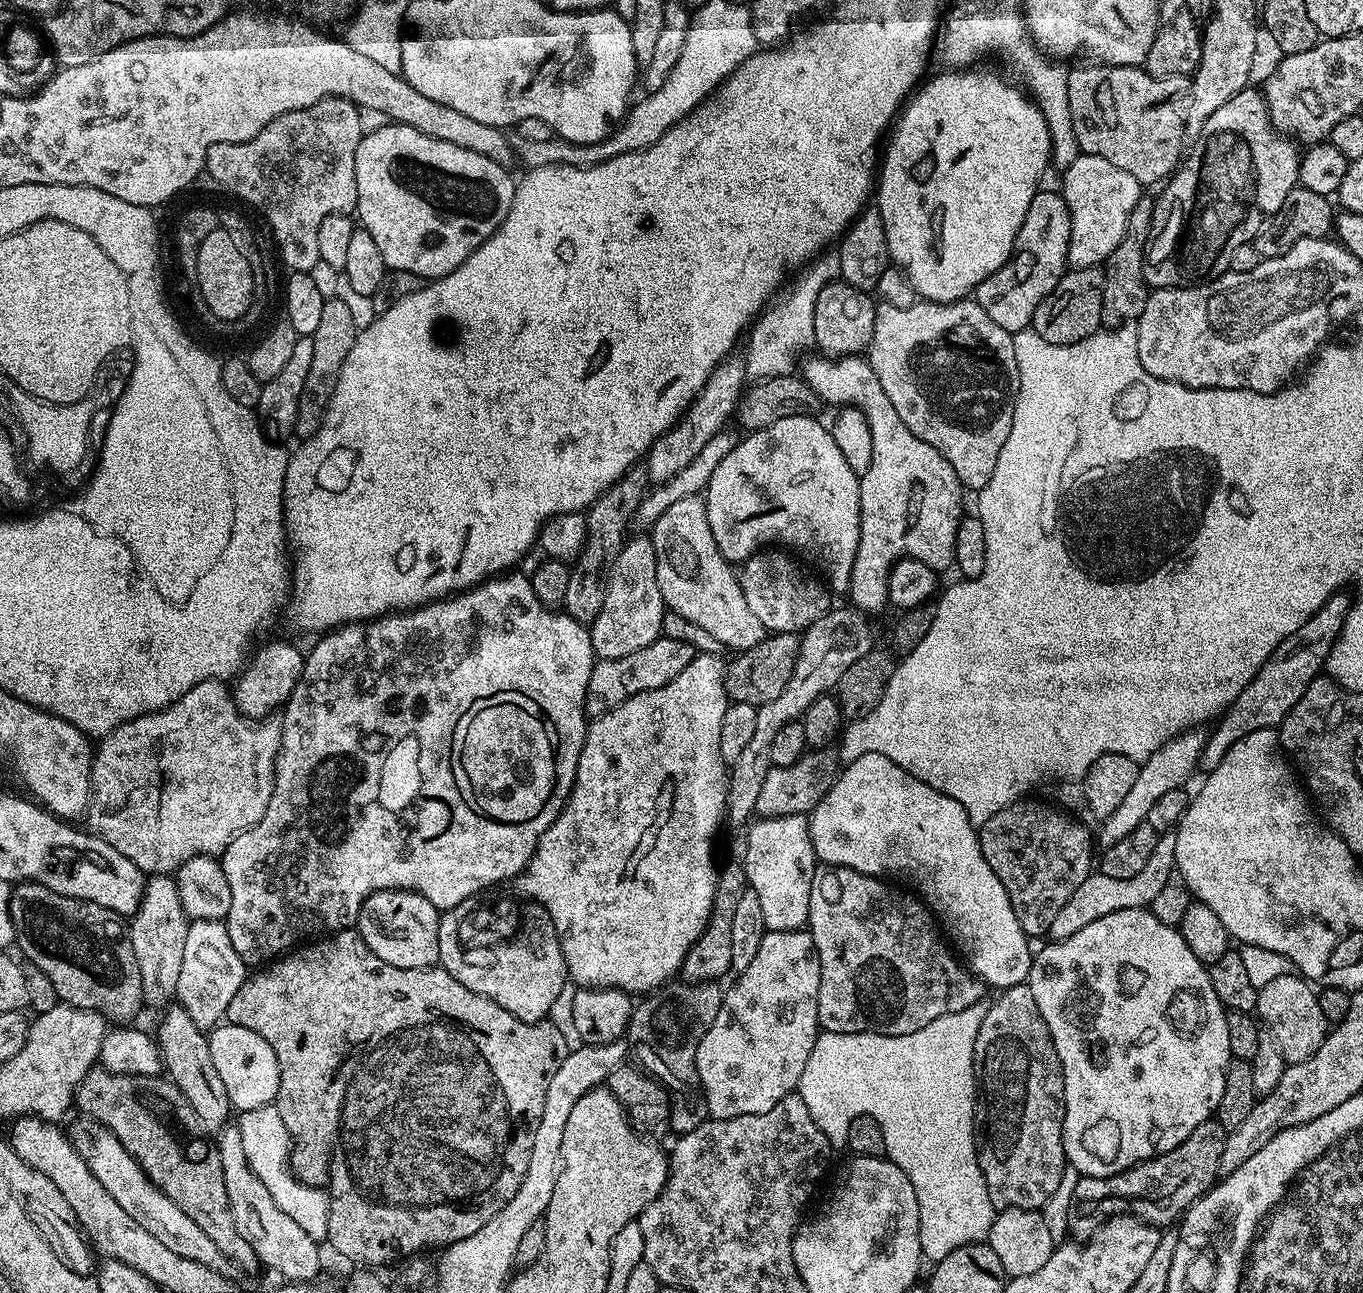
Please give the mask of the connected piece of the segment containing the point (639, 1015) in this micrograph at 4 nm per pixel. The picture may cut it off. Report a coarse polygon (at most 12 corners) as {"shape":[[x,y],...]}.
{"shape":[[669,982],[632,1009],[639,1067],[701,1099],[698,1042],[718,1018],[716,982]]}

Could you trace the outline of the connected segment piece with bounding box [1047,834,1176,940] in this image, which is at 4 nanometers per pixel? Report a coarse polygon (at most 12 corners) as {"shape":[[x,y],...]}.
{"shape":[[1176,837],[1157,839],[1134,878],[1093,871],[1047,935],[1065,940],[1106,914],[1148,908],[1176,867]]}

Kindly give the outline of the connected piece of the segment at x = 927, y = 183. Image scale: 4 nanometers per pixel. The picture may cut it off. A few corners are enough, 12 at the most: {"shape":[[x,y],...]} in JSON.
{"shape":[[940,71],[894,121],[891,263],[949,304],[1010,258],[1050,168],[996,72]]}

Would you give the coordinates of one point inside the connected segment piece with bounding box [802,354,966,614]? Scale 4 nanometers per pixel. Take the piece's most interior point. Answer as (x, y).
(910, 499)

